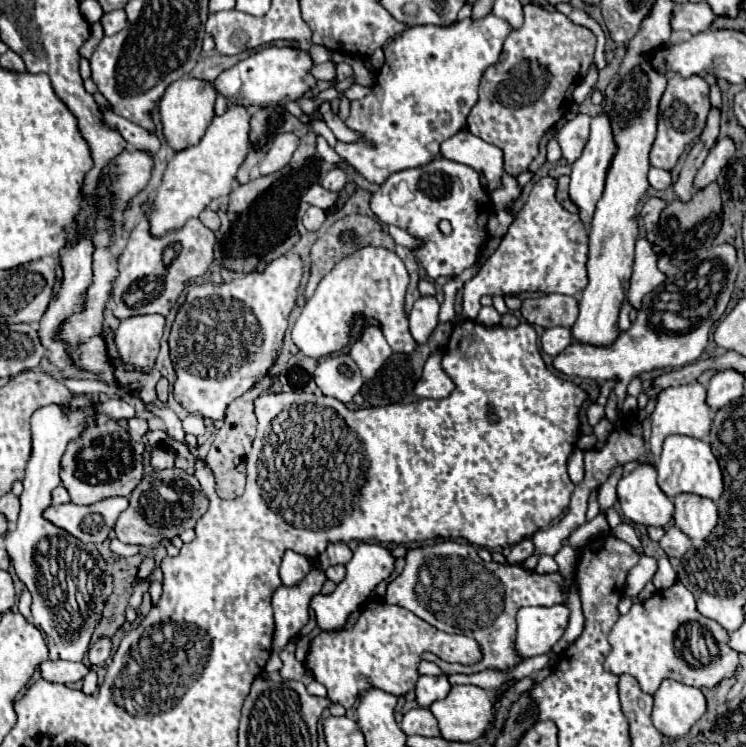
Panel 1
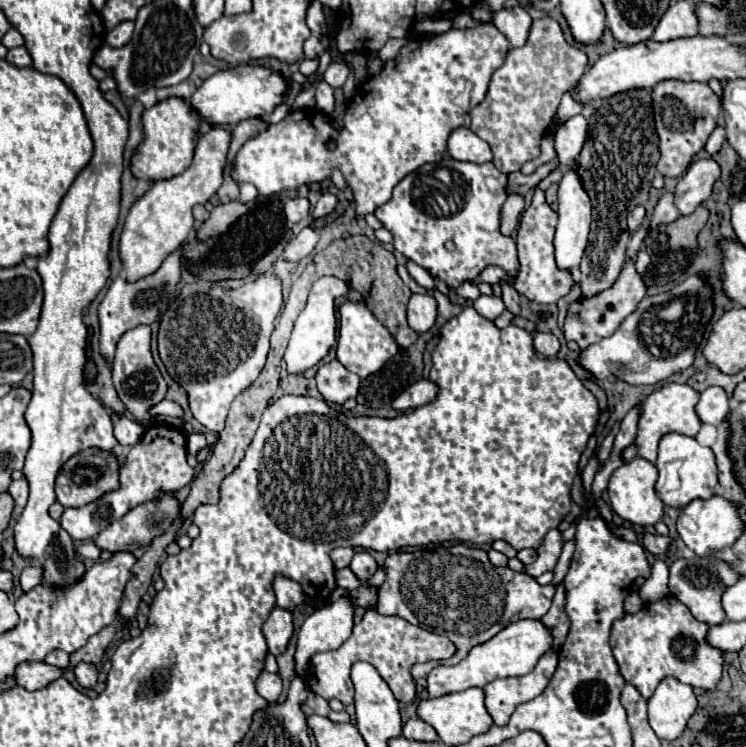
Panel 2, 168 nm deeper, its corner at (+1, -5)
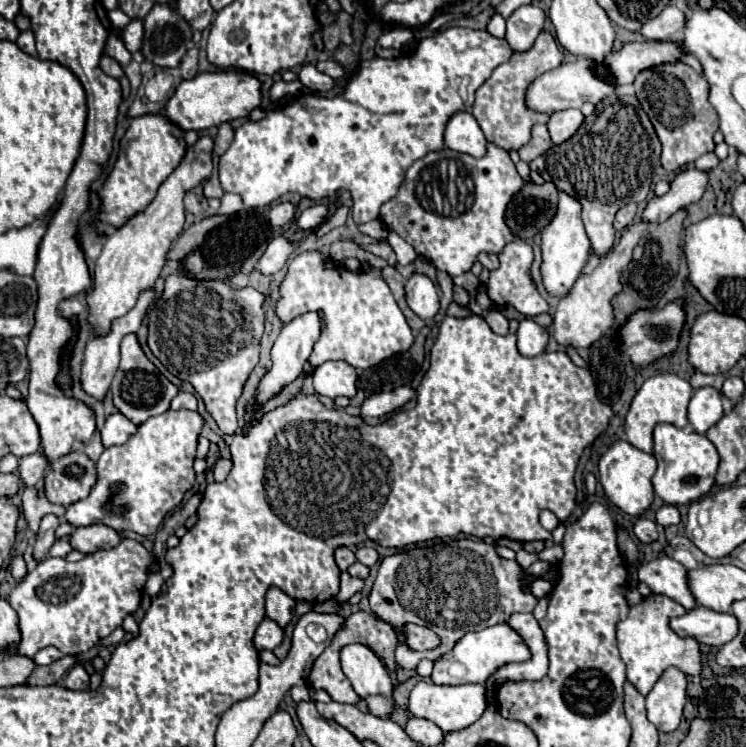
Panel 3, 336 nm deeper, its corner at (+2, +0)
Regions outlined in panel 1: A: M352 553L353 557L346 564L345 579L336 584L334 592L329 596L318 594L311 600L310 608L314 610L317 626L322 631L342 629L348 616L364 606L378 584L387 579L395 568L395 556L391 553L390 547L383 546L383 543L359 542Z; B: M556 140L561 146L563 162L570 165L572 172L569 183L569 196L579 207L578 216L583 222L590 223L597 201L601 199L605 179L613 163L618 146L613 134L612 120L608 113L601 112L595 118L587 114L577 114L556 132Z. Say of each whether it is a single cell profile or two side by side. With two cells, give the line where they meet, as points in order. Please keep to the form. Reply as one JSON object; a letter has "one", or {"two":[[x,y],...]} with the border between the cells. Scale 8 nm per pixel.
{"A":"one","B":{"two":[[592,119],[589,125],[589,136],[586,144],[577,159],[570,165]]}}

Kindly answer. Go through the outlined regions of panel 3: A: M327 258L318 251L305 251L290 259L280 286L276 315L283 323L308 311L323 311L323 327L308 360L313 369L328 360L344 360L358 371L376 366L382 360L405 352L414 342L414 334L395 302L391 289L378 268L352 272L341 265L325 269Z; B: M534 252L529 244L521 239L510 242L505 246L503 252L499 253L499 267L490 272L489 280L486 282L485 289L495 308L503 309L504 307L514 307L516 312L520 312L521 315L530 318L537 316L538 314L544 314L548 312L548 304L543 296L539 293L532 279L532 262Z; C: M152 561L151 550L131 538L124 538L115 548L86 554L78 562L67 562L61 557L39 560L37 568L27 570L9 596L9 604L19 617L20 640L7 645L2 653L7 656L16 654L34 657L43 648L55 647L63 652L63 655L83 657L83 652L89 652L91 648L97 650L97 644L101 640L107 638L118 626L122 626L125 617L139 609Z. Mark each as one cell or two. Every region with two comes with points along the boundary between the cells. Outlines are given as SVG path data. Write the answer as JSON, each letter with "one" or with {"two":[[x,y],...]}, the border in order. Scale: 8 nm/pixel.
{"A":"one","B":"one","C":"one"}

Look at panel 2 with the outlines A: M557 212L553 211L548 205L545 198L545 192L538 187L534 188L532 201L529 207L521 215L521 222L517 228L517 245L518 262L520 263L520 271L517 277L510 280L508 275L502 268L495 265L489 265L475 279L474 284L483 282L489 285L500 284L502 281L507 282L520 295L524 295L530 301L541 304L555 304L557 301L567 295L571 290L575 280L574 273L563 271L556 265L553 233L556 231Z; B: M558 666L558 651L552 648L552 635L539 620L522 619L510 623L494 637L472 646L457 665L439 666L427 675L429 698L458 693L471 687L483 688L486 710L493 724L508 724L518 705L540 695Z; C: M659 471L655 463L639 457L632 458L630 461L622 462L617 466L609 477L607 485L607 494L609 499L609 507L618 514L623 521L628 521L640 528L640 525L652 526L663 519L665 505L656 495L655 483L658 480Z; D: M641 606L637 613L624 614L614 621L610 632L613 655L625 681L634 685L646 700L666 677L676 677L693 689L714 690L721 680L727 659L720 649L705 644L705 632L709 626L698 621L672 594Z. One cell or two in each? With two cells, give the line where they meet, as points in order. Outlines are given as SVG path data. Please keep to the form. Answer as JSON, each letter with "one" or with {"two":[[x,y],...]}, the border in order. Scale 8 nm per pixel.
{"A":"one","B":{"two":[[551,648],[537,661],[532,670],[517,676],[498,677],[488,682],[483,688]]},"C":"one","D":"one"}

